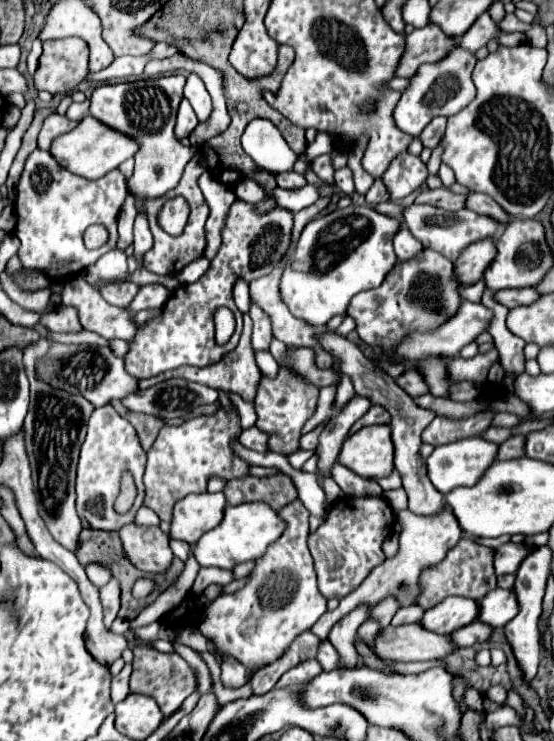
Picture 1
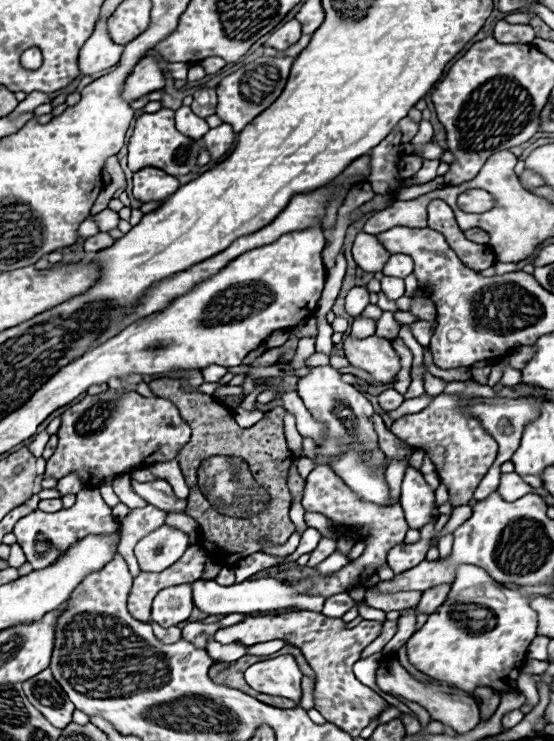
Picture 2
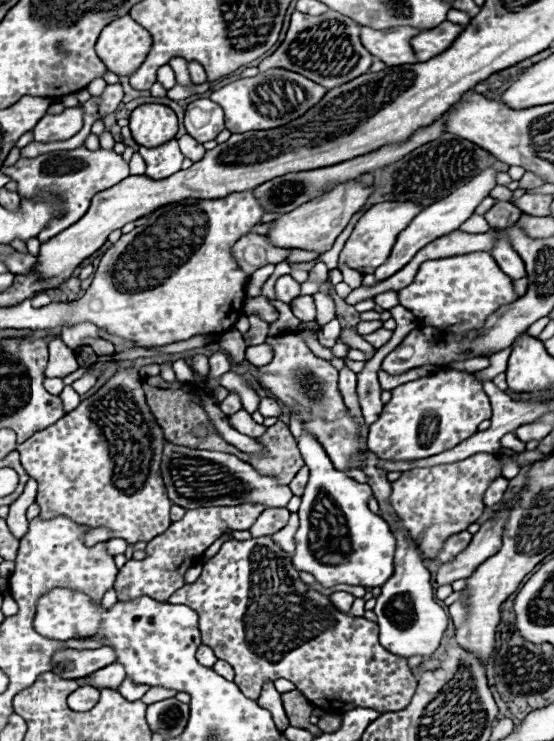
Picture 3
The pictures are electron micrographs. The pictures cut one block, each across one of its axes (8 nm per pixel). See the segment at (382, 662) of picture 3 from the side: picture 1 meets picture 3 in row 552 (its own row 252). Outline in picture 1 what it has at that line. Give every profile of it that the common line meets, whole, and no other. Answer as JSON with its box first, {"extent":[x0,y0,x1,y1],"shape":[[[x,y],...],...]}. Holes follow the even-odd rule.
{"extent":[124,200,292,378],"shape":[[[234,200],[234,204],[230,206],[230,210],[228,210],[228,214],[226,214],[226,224],[224,224],[224,228],[222,228],[222,244],[220,244],[220,250],[218,250],[218,254],[210,260],[208,272],[206,272],[200,280],[196,280],[196,282],[192,282],[192,284],[182,284],[182,286],[178,286],[178,288],[172,292],[172,296],[168,298],[168,302],[164,304],[162,314],[160,314],[158,318],[152,318],[152,320],[148,320],[148,322],[144,324],[144,328],[136,334],[134,342],[130,342],[130,352],[128,352],[126,358],[124,358],[124,360],[126,360],[126,370],[128,370],[130,374],[134,374],[136,378],[150,378],[150,376],[156,376],[156,374],[160,374],[160,372],[174,370],[174,368],[186,366],[186,364],[188,364],[188,366],[200,366],[200,368],[210,366],[210,364],[216,364],[226,352],[230,352],[230,350],[236,348],[238,338],[240,338],[240,332],[242,332],[242,314],[236,310],[236,304],[234,304],[234,300],[232,300],[232,290],[234,290],[236,280],[242,278],[242,274],[246,274],[246,272],[248,272],[244,277],[246,281],[252,281],[270,274],[276,264],[278,264],[278,266],[282,264],[282,258],[284,258],[284,254],[290,250],[290,246],[292,246],[292,212],[290,212],[290,210],[286,210],[286,208],[272,208],[270,212],[260,214],[254,204],[248,204],[248,202],[244,202],[244,200]],[[251,262],[268,262],[268,266],[266,264],[256,269],[248,270],[246,266],[250,267]],[[218,306],[230,308],[230,310],[234,312],[234,316],[236,316],[236,332],[234,332],[234,336],[232,336],[226,344],[222,344],[222,346],[218,346],[216,340],[214,340],[214,310],[216,310]]]}

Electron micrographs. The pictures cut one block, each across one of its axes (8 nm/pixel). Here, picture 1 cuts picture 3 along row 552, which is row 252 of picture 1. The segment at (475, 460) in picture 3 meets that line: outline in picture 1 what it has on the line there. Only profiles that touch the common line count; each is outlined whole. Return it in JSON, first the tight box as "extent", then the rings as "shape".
{"extent":[348,248,462,352],"shape":[[[426,248],[414,260],[398,262],[394,272],[372,290],[354,296],[348,308],[348,316],[356,320],[358,336],[384,352],[392,352],[394,346],[406,336],[408,328],[434,330],[438,324],[446,322],[458,310],[462,298],[458,282],[454,278],[454,266],[442,254]]]}

